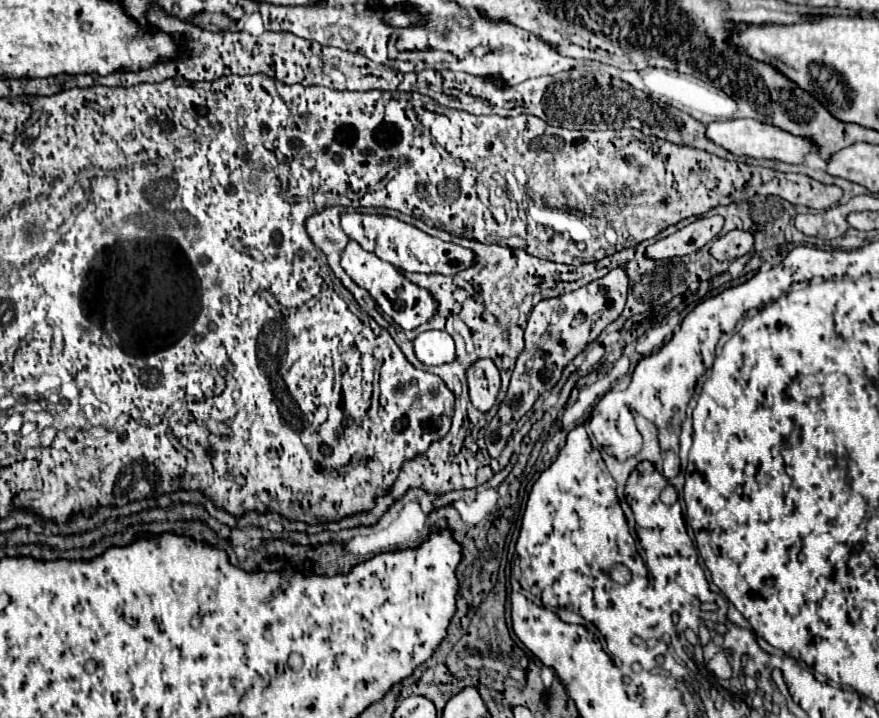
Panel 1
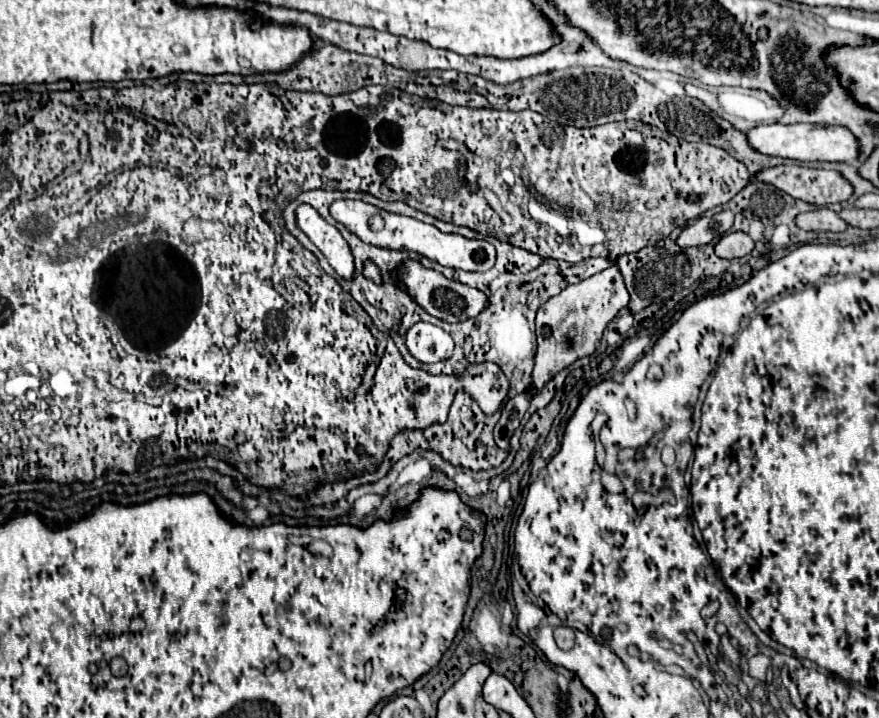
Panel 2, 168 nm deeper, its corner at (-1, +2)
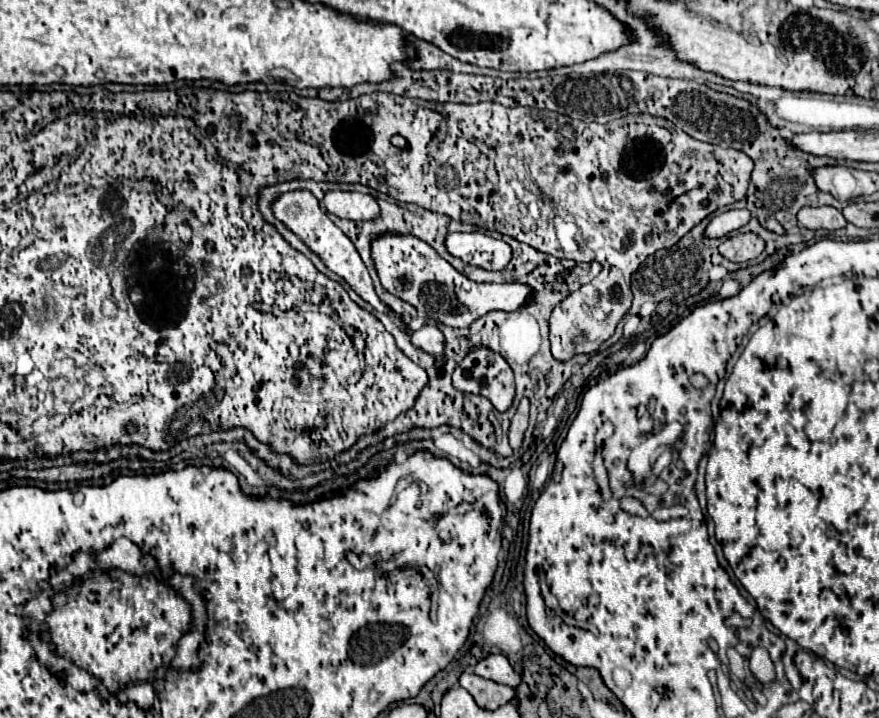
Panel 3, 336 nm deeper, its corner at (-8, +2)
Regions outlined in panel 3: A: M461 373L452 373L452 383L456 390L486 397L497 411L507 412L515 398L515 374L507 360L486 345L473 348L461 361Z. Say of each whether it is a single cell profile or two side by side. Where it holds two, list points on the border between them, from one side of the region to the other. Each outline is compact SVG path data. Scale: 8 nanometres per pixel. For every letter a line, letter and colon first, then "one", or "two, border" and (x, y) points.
A: one

